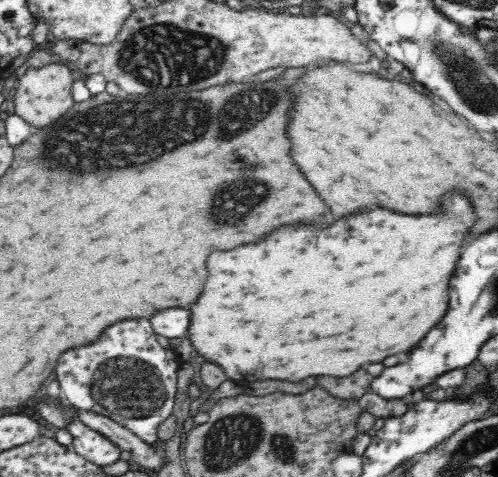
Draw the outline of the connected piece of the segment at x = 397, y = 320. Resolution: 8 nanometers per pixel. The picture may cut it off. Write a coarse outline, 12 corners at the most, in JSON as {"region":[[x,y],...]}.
{"region":[[374,208],[208,258],[194,357],[348,376],[448,310],[476,216]]}

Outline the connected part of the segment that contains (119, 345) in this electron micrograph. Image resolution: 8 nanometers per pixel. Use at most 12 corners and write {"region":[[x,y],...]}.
{"region":[[148,319],[64,352],[56,378],[78,410],[153,445],[179,362]]}

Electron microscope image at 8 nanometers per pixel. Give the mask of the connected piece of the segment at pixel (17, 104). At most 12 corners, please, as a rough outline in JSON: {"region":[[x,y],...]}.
{"region":[[63,61],[30,67],[14,107],[32,130],[74,106],[77,79]]}

